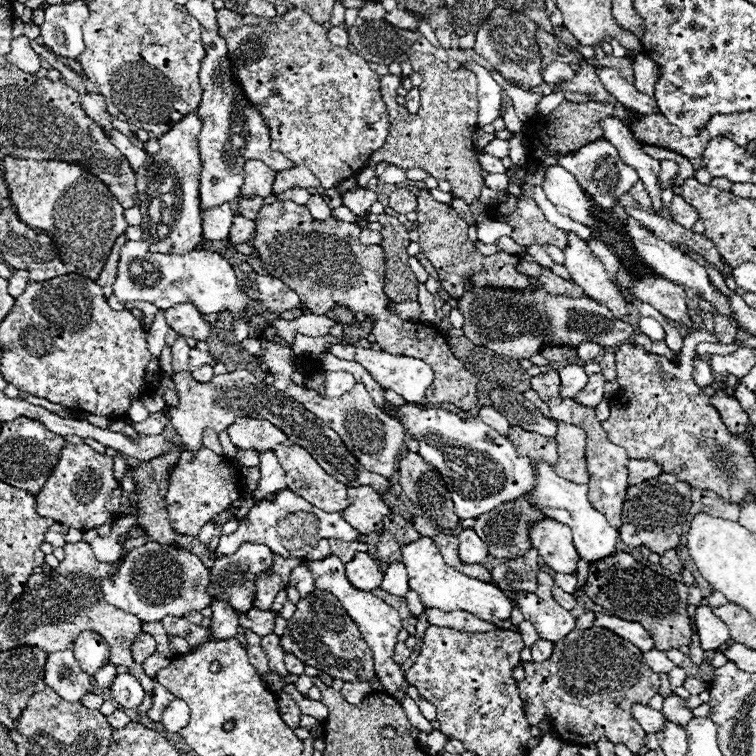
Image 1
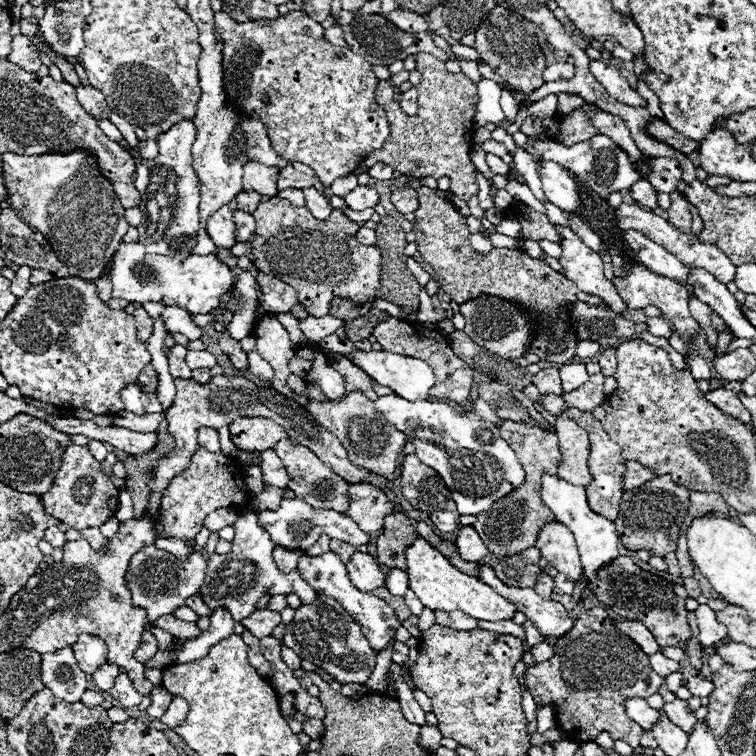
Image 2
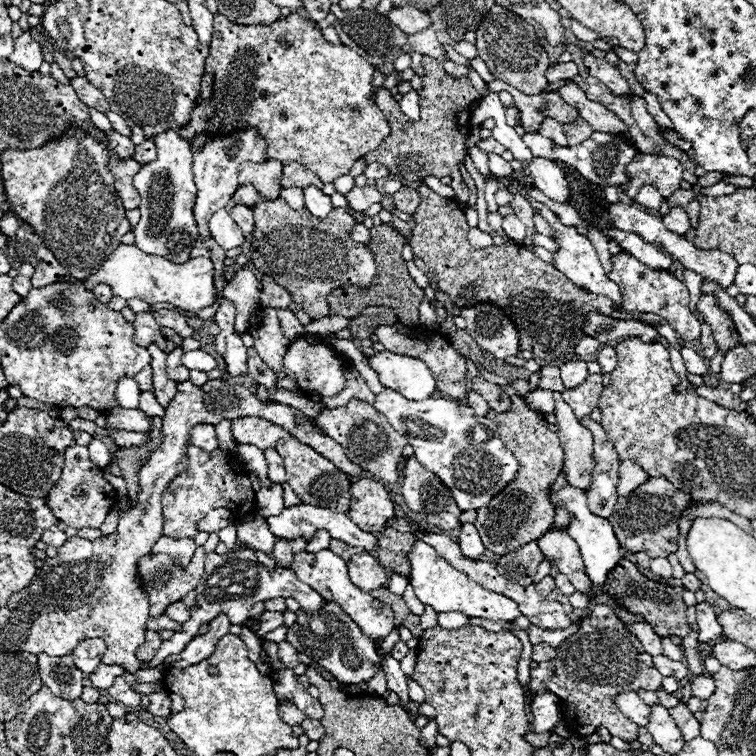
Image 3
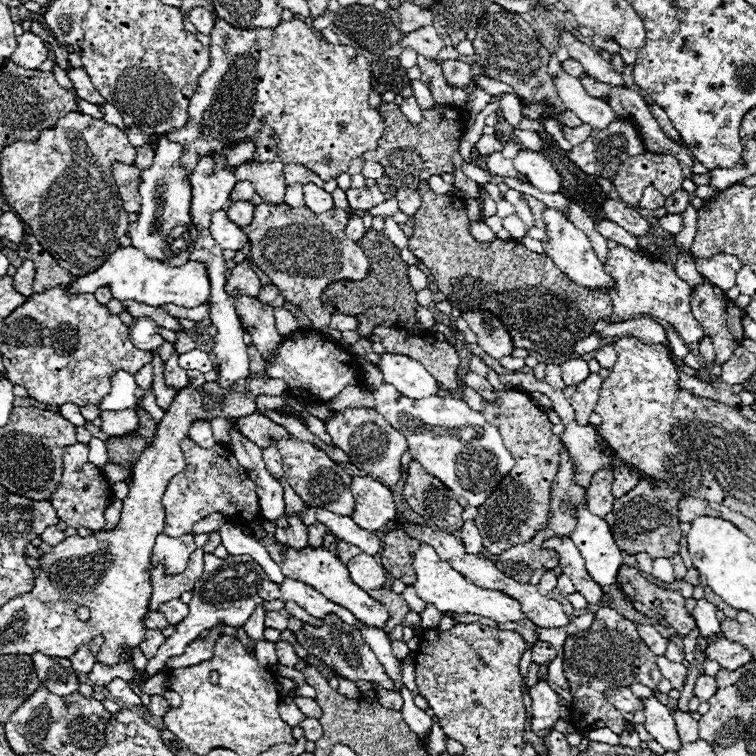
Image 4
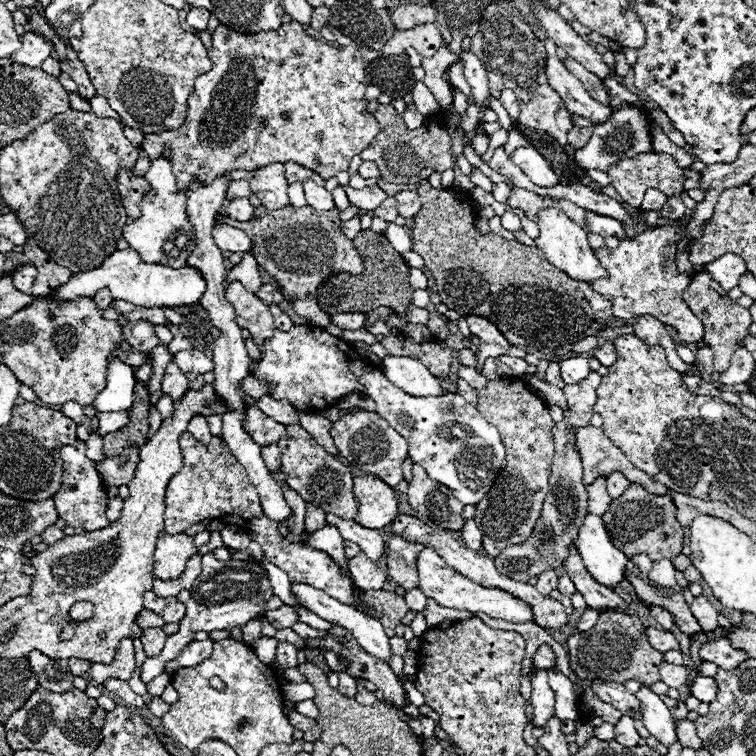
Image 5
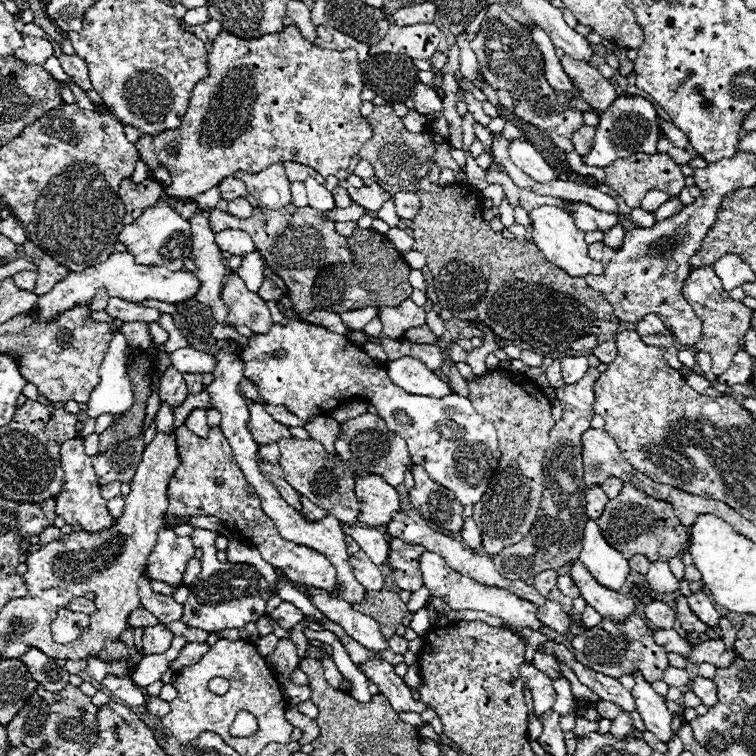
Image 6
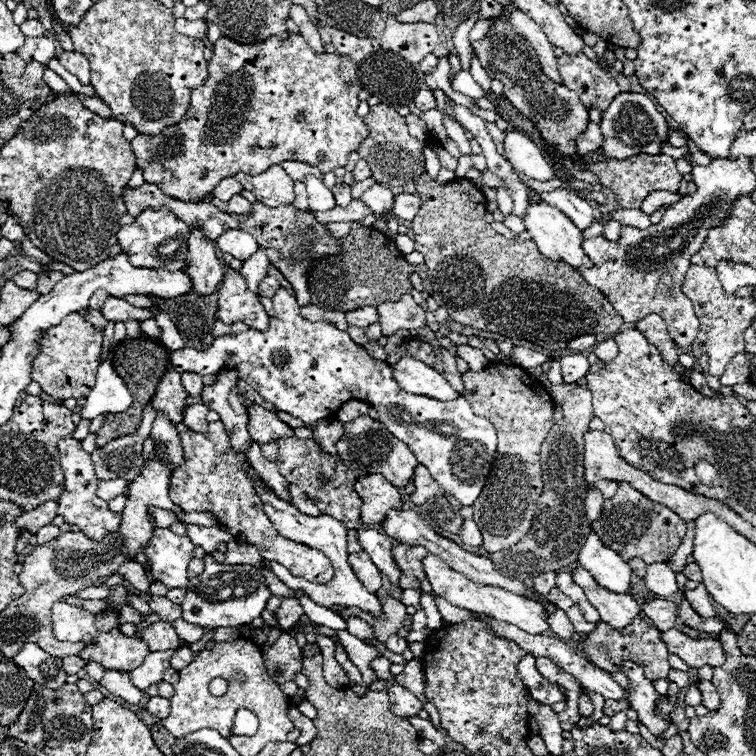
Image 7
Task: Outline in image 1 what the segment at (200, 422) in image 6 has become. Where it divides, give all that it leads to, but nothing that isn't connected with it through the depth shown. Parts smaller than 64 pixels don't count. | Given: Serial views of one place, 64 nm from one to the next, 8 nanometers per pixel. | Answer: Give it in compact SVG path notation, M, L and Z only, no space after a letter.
M204 430L204 436L202 436L202 446L216 452L216 454L222 454L222 446L220 446L220 440L218 440L218 432L214 430Z

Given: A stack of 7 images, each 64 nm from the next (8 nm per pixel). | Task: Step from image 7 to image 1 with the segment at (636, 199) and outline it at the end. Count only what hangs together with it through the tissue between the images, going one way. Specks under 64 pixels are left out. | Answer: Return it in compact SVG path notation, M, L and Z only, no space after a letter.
M660 160L660 172L658 172L658 184L666 190L672 188L672 180L678 176L678 164L674 160Z

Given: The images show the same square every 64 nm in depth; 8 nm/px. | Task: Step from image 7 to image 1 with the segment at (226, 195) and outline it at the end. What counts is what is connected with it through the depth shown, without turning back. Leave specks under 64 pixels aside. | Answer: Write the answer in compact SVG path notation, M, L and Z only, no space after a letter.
M240 196L240 198L238 198L238 214L246 216L246 218L250 218L250 220L256 220L258 208L260 208L262 204L264 204L264 200L258 198L258 196L252 196L252 198Z

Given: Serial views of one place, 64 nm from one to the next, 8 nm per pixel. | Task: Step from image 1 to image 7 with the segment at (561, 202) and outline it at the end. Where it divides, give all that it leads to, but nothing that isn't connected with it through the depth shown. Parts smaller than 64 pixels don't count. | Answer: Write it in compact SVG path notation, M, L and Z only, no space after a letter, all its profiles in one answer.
M520 130L504 132L504 154L510 164L532 180L552 180L554 170L540 152L540 148Z

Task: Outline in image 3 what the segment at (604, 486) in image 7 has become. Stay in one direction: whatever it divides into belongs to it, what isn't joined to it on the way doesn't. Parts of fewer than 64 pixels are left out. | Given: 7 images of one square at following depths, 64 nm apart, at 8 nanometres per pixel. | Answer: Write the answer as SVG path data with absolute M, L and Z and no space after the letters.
M624 460L620 464L620 468L618 468L618 478L620 478L618 486L616 486L618 496L626 496L634 488L638 488L638 484L642 484L644 480L648 480L648 474L638 464L634 464L630 460Z

